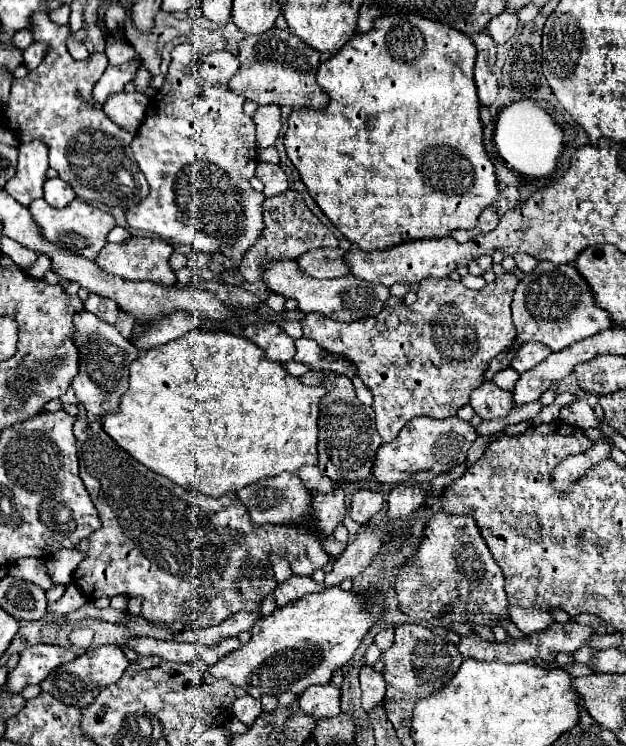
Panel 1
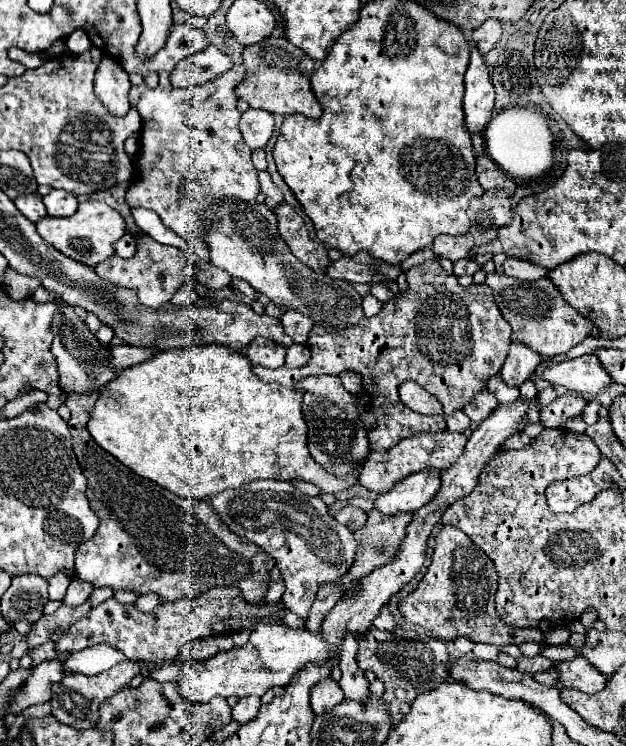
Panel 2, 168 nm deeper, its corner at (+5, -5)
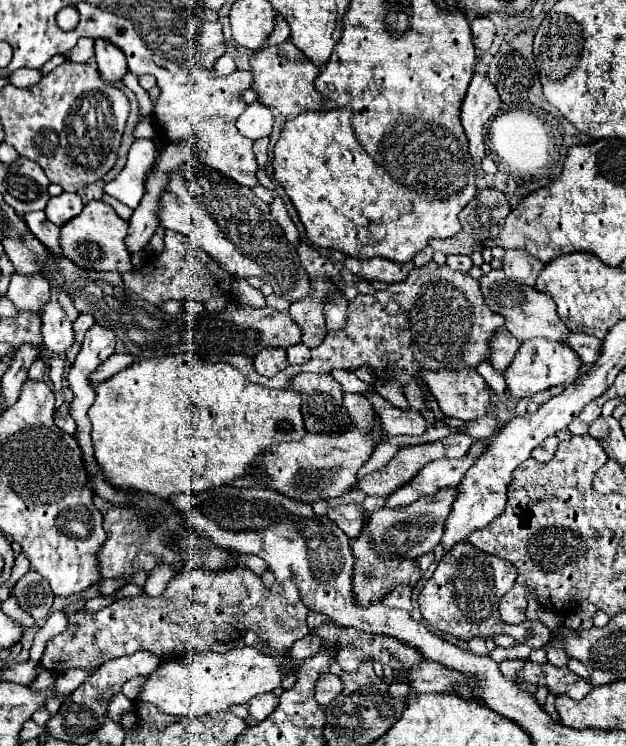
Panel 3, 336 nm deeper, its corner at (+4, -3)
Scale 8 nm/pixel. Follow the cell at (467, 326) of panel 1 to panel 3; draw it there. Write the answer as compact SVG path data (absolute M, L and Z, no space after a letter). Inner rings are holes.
M430 262L414 268L406 282L390 284L386 290L378 290L374 294L358 294L348 304L346 326L336 332L328 332L324 342L318 348L312 348L312 358L302 366L288 366L280 376L268 380L256 374L248 356L226 356L226 362L236 366L250 382L266 388L286 388L288 378L300 372L322 374L336 368L356 370L360 366L368 366L380 380L400 380L404 384L410 410L422 410L424 406L428 408L428 404L422 398L424 388L420 386L422 378L418 376L418 370L476 368L476 364L488 360L486 338L490 338L502 324L504 318L484 304L478 280L470 274L456 272L446 264L438 266L436 262Z

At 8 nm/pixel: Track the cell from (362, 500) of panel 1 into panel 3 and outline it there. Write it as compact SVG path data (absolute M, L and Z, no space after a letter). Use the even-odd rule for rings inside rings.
M348 504L348 506L336 506L328 510L328 518L348 536L356 538L360 534L364 518L362 518L362 508L358 504Z

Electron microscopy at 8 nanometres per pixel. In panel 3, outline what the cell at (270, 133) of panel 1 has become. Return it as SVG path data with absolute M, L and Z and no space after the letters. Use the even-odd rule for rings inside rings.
M254 102L250 104L242 116L238 118L236 126L240 130L242 136L248 136L250 140L258 140L264 136L270 136L272 132L272 124L274 124L274 116L272 110L268 110L264 104Z

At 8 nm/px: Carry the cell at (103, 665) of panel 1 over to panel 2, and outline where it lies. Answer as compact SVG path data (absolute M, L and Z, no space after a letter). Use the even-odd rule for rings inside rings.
M117 664L115 668L109 668L107 672L101 672L97 676L83 676L79 672L63 672L63 678L51 686L51 712L57 720L63 724L71 724L79 730L93 728L97 720L97 708L107 698L119 692L119 688L129 686L129 682L139 674L139 668L135 664Z

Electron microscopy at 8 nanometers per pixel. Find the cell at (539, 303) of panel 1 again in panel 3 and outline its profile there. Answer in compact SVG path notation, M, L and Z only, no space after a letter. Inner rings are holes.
M492 270L490 274L484 274L480 278L480 290L484 296L486 306L506 318L506 328L512 336L516 336L520 342L526 342L528 338L554 338L556 342L564 342L564 338L570 334L566 330L564 322L560 322L556 314L556 304L552 298L544 292L538 292L530 286L520 286L516 282L506 282L506 274L502 270Z

